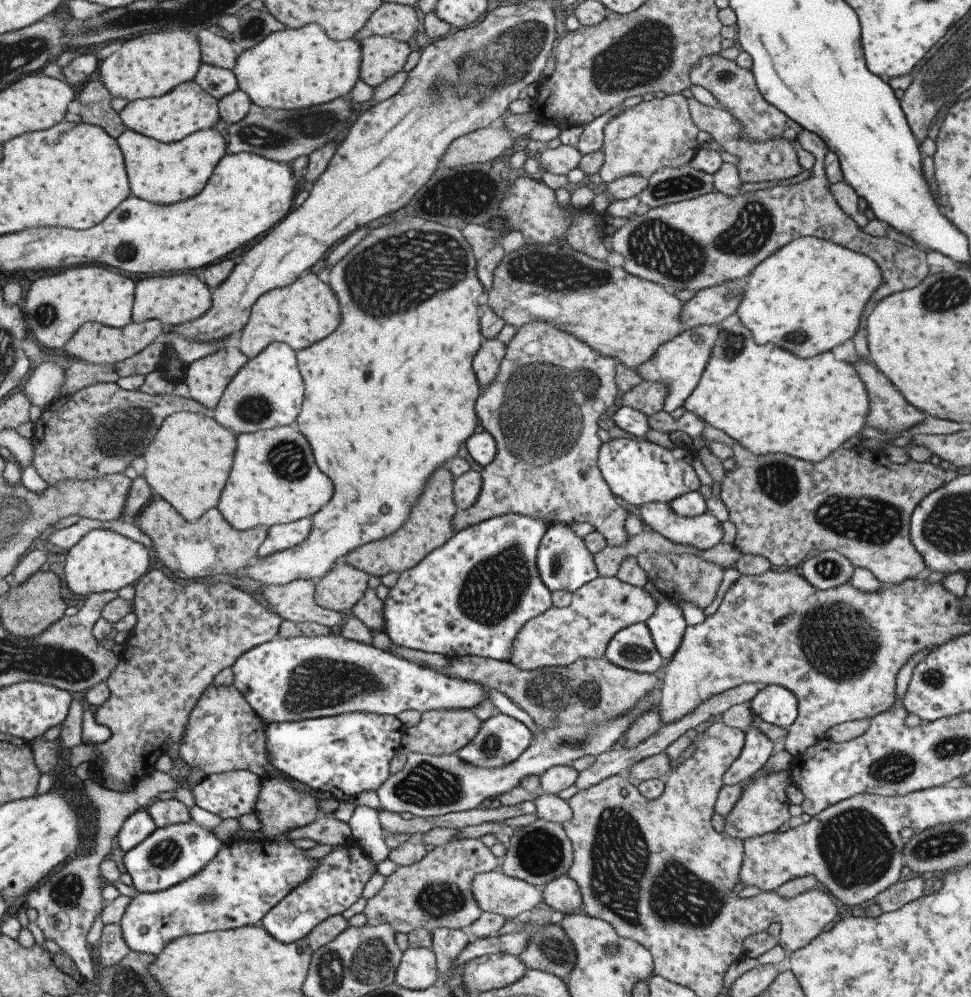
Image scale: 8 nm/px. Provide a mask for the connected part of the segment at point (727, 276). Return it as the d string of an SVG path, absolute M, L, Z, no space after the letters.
M801 129L796 136L795 146L815 153L816 160L810 170L811 177L808 179L796 184L777 184L769 188L746 192L742 195L737 193L729 196L713 190L689 200L653 207L643 215L633 215L629 218L619 230L616 230L608 238L606 244L610 250L623 256L625 264L622 268L625 272L662 286L671 294L679 292L679 290L694 290L697 292L725 281L741 280L745 274L750 273L754 266L757 266L772 252L799 237L815 237L862 254L878 266L881 274L883 274L882 284L873 291L871 300L864 305L858 327L850 340L844 346L837 346L830 351L840 361L847 360L847 362L851 362L855 359L867 359L871 363L865 338L865 317L871 312L874 302L879 302L887 295L913 288L928 275L928 265L925 262L926 252L919 248L916 249L895 242L888 237L872 237L863 233L861 227L857 226L849 216L839 209L829 190L827 190L827 183L829 182L826 179L822 161L827 148L823 141L816 134Z

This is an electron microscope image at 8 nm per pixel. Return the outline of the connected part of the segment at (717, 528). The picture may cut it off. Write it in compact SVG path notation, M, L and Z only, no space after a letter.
M647 503L638 510L643 524L674 543L704 551L721 540L721 523L708 512L694 517L678 517L668 503Z

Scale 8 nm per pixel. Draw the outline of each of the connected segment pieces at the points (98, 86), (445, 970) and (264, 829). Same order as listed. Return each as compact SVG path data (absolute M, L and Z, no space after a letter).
M100 80L87 82L79 92L79 113L83 123L97 125L110 137L118 137L124 130L119 115L109 107L112 96Z
M436 928L430 932L430 950L435 956L437 974L449 976L454 970L450 964L469 942L462 929Z
M270 775L269 777L260 778L259 794L253 809L255 818L259 820L261 827L259 832L265 836L265 838L271 839L277 834L283 834L288 830L304 827L306 824L313 822L319 814L316 807L315 796L310 793L300 793L285 780L278 775Z

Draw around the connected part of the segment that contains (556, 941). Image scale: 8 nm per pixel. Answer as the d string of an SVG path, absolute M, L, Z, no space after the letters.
M558 923L532 928L524 949L516 955L526 969L543 971L565 980L574 963L574 948Z

